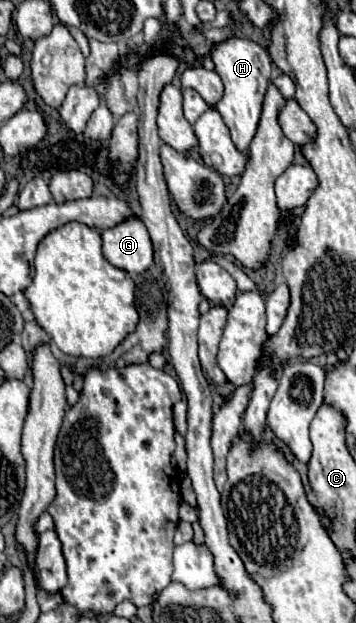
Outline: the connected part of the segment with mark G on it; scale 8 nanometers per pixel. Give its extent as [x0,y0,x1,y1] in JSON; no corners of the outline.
[101,217,153,275]

